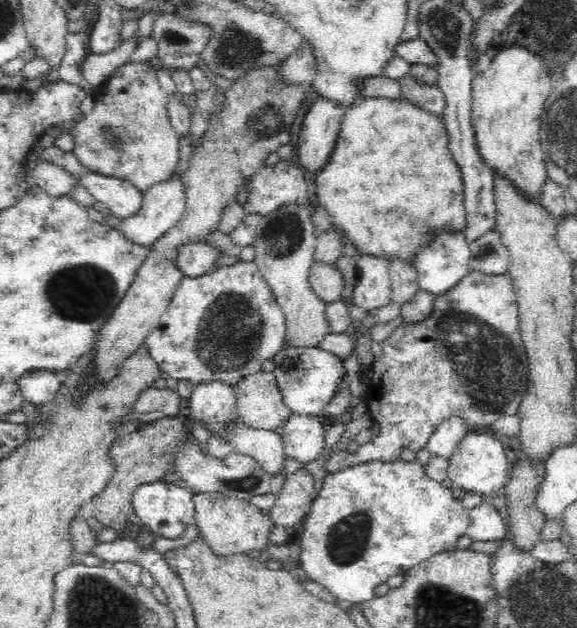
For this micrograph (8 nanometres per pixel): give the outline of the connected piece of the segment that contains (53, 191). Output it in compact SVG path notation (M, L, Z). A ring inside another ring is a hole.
M40 160L32 171L36 186L51 197L69 195L76 180L59 165Z

